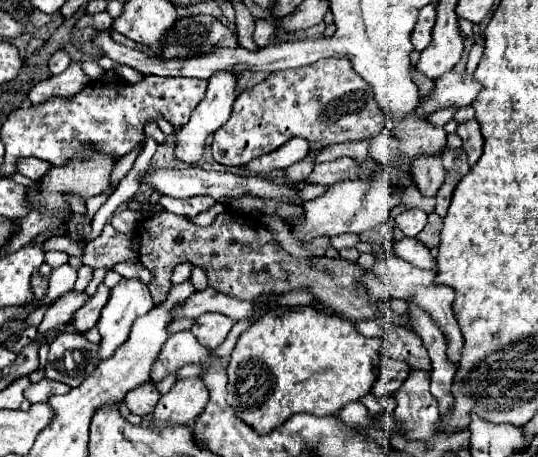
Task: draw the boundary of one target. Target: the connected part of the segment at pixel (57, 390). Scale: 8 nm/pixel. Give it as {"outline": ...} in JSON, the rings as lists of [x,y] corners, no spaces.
{"outline":[[[40,380],[36,384],[30,384],[24,390],[24,398],[34,404],[34,402],[46,402],[52,394],[64,394],[64,392],[70,392],[68,384],[60,384],[60,382],[52,382],[52,380]]]}

